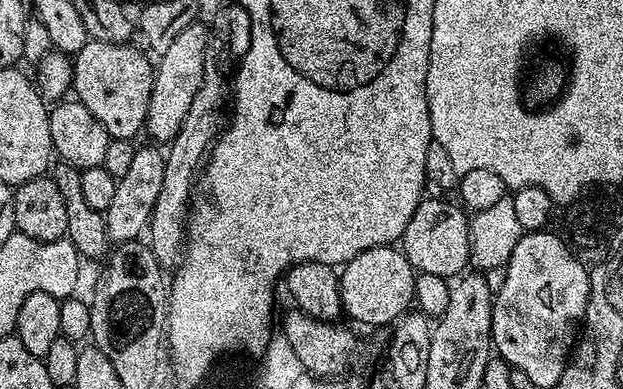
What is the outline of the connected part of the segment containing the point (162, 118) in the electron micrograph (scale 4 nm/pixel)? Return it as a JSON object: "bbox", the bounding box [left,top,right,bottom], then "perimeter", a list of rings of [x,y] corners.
{"bbox":[145,26,208,144],"perimeter":[[[195,26],[184,30],[172,41],[168,50],[161,53],[155,67],[153,93],[149,98],[148,114],[146,115],[145,133],[156,144],[169,144],[177,136],[188,109],[203,82],[205,50],[208,34]]]}

